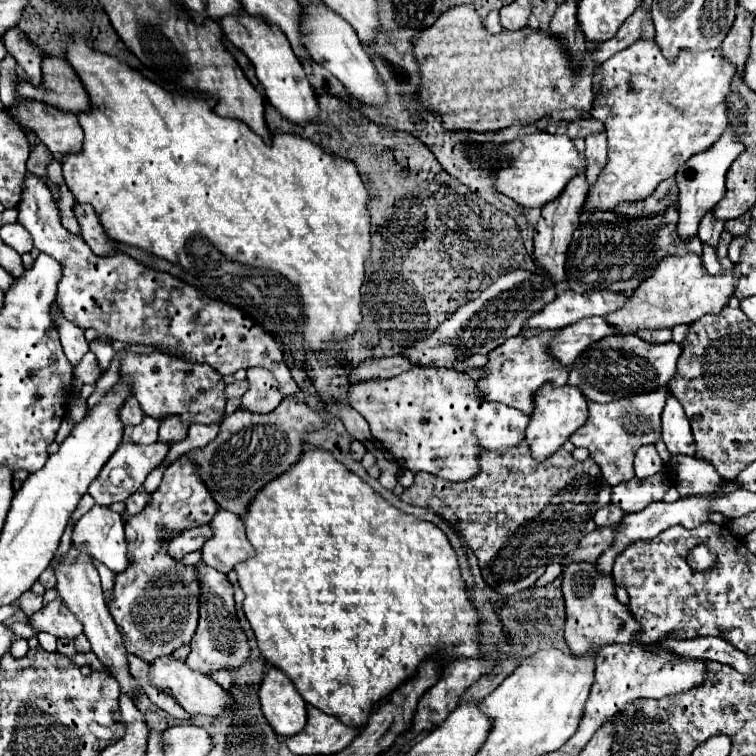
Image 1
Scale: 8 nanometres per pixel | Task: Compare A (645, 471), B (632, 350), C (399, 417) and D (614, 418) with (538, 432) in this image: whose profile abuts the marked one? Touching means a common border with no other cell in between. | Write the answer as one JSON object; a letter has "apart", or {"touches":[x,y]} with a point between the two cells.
{"A":"apart","B":{"touches":[579,390]},"C":{"touches":[527,427]},"D":{"touches":[584,422]}}

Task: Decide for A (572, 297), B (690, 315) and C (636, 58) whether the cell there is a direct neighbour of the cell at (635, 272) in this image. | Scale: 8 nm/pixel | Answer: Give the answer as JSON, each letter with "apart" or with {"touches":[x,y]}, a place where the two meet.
{"A":{"touches":[599,288]},"B":{"touches":[659,262]},"C":{"touches":[598,208]}}

